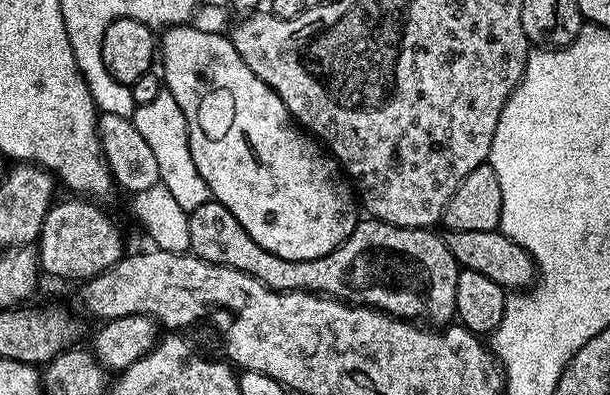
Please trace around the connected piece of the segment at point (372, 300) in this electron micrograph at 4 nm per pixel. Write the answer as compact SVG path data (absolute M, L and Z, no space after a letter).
M212 199L204 203L204 207L196 207L189 218L190 248L195 257L203 257L213 265L244 271L258 281L263 281L270 289L321 293L323 297L335 297L337 301L352 305L369 305L371 309L378 309L392 317L415 323L429 323L434 327L445 327L455 320L456 279L460 266L452 251L448 251L445 240L441 236L437 237L430 229L401 229L392 223L362 219L352 235L348 235L348 239L344 239L344 243L340 243L340 247L336 247L328 255L311 261L293 261L280 259L272 255L272 251L264 251L264 247L252 240L244 227L240 227L236 215L232 215L232 211L228 211L228 207L224 207L219 201Z

